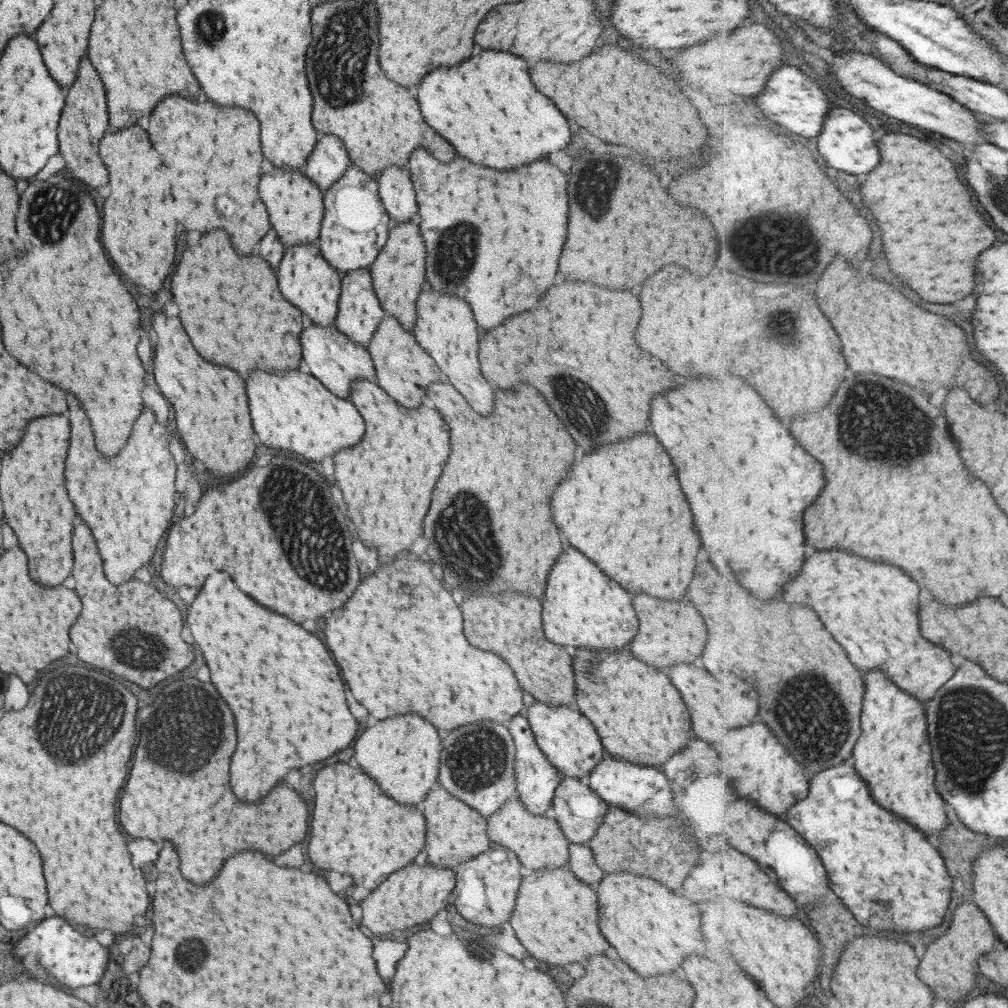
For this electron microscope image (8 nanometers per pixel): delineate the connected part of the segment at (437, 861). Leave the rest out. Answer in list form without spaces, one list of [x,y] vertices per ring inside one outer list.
[[[445,788],[432,790],[420,802],[426,818],[426,852],[428,862],[434,866],[450,866],[456,870],[463,862],[468,862],[477,854],[490,849],[491,840],[487,833],[487,818],[476,812],[467,803],[452,796]]]

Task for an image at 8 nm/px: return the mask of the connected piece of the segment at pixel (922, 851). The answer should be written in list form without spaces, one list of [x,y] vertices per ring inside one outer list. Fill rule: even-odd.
[[[852,758],[852,762],[846,762],[844,766],[830,768],[830,770],[826,770],[826,772],[822,772],[820,776],[816,776],[814,782],[811,782],[810,796],[794,806],[794,808],[789,811],[787,819],[796,830],[800,831],[800,834],[808,840],[823,858],[823,864],[828,866],[827,871],[829,877],[832,878],[831,888],[850,906],[850,910],[856,914],[856,918],[858,918],[862,924],[866,924],[866,926],[870,924],[872,928],[886,930],[886,932],[892,932],[892,930],[894,930],[894,932],[922,932],[922,930],[938,928],[938,926],[944,924],[946,914],[948,914],[948,911],[951,909],[950,904],[953,900],[952,892],[954,892],[955,888],[955,879],[947,867],[947,859],[938,847],[938,841],[930,842],[922,830],[914,828],[914,826],[912,826],[910,822],[906,822],[904,818],[900,818],[900,816],[896,816],[896,814],[884,810],[884,808],[874,800],[868,782],[858,774],[854,758]]]

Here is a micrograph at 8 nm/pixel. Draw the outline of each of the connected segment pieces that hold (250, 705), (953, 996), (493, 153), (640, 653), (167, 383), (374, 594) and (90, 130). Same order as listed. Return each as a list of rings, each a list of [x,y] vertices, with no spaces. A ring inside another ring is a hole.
[[[242,598],[242,662],[210,662],[212,684],[228,702],[236,718],[238,748],[232,756],[230,786],[240,800],[264,798],[292,768],[302,768],[328,760],[342,752],[356,736],[358,722],[350,714],[344,698],[344,682],[338,666],[324,644],[302,626],[280,614],[272,614],[252,598]]]
[[[965,902],[959,906],[955,913],[958,924],[950,928],[948,936],[936,940],[936,944],[928,946],[918,968],[918,976],[922,982],[928,980],[928,984],[936,990],[937,998],[950,998],[951,1002],[962,1002],[970,996],[970,992],[976,988],[978,980],[978,962],[983,956],[990,954],[1000,944],[999,935],[991,919],[974,902]]]
[[[480,52],[454,68],[430,72],[418,86],[424,120],[474,164],[514,170],[570,144],[570,126],[530,82],[528,64],[506,52]]]
[[[636,594],[634,610],[640,620],[640,630],[634,638],[634,642],[630,644],[630,650],[642,662],[648,662],[650,666],[656,666],[656,668],[670,668],[670,666],[682,664],[682,662],[690,664],[702,654],[708,632],[706,632],[700,612],[686,600],[662,602],[660,598],[652,598],[648,594]]]
[[[156,314],[152,328],[158,334],[154,376],[162,394],[174,408],[178,434],[184,446],[188,446],[188,452],[216,478],[228,478],[246,470],[254,458],[256,444],[252,440],[244,380],[234,370],[214,366],[200,358],[200,354],[196,356],[196,350],[192,348],[180,320]]]
[[[386,566],[366,578],[342,610],[334,610],[326,616],[330,622],[324,632],[326,644],[342,670],[342,678],[356,700],[380,720],[414,710],[422,718],[428,718],[438,730],[448,732],[483,720],[508,724],[524,709],[524,694],[516,675],[500,656],[476,650],[468,644],[462,634],[460,608],[442,586],[442,582],[386,582]]]
[[[84,58],[80,62],[78,80],[68,90],[68,96],[66,96],[66,106],[62,110],[62,118],[60,118],[60,126],[58,126],[58,140],[60,140],[60,150],[64,150],[66,170],[76,180],[88,184],[90,188],[100,188],[100,186],[108,184],[108,172],[98,154],[98,144],[106,130],[108,130],[108,110],[106,110],[104,86],[102,86],[96,70],[92,68],[90,60]]]

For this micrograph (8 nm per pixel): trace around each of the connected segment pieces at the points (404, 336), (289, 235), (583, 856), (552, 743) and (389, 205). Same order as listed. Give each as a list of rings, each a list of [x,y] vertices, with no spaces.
[[[386,313],[370,339],[367,349],[376,371],[374,381],[380,388],[386,390],[386,394],[390,394],[396,402],[400,402],[406,408],[420,406],[428,386],[440,380],[439,366],[432,362],[432,358],[428,358],[428,354],[418,346],[414,336],[391,314]]]
[[[272,170],[260,180],[260,198],[270,214],[270,224],[282,238],[284,246],[298,246],[306,242],[316,242],[320,236],[325,206],[323,205],[323,191],[317,188],[306,174],[300,172],[286,172],[286,170]]]
[[[570,843],[569,850],[570,860],[568,860],[568,866],[570,866],[570,870],[584,884],[590,884],[590,888],[598,888],[598,884],[600,884],[605,873],[597,865],[589,846],[587,844]]]
[[[535,700],[527,714],[537,745],[562,776],[585,780],[598,763],[602,762],[604,748],[600,737],[590,720],[582,713],[578,713],[574,705],[549,706],[547,702]]]
[[[386,166],[377,177],[379,197],[385,206],[392,229],[398,222],[417,220],[415,190],[407,167]]]

